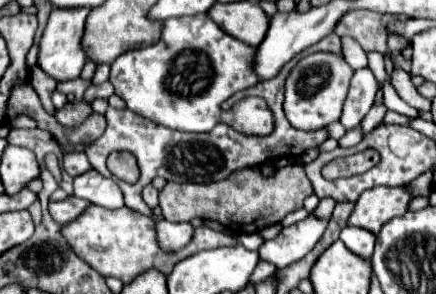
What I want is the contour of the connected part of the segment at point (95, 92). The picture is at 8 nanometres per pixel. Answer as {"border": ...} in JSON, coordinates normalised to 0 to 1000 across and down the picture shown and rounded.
{"border":[[[239,279],[229,293],[206,293],[197,313],[193,313],[193,347],[197,354],[211,354],[216,333],[252,333],[261,320],[261,293],[252,279]]]}

